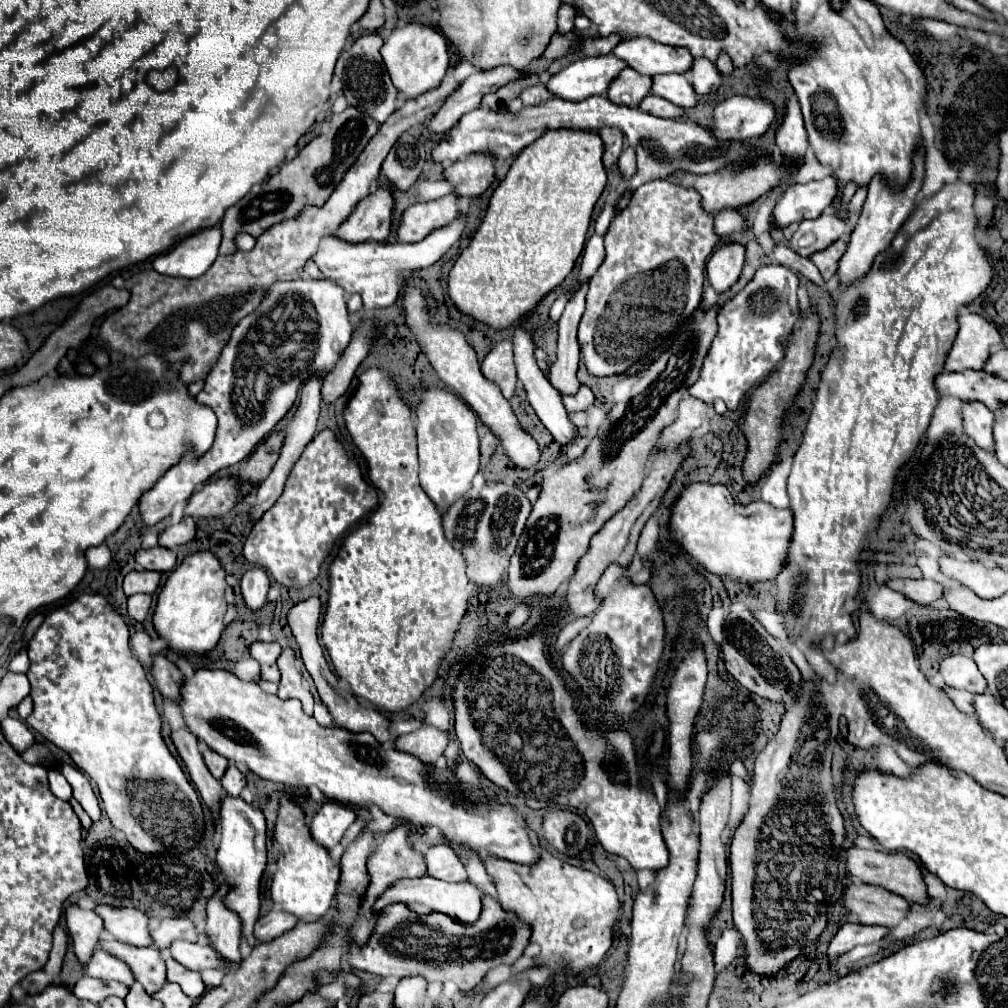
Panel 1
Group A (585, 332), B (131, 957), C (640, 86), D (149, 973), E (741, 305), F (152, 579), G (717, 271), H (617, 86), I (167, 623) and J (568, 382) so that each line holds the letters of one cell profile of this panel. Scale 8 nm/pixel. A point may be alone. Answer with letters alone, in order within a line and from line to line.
A
B D
C H
E
F
G
I
J

